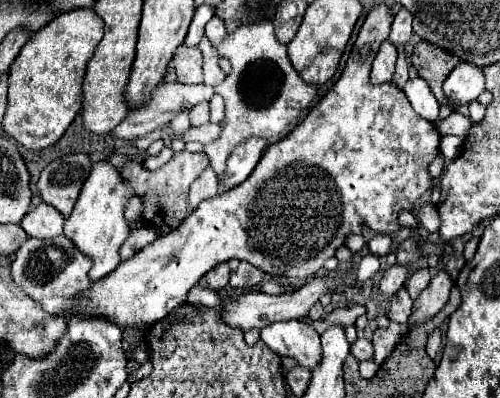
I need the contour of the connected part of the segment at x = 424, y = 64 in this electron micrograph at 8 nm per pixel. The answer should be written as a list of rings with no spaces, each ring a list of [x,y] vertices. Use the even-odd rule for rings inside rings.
[[[419,41],[413,47],[413,67],[417,69],[419,77],[423,77],[429,83],[431,93],[441,101],[441,85],[447,79],[449,71],[459,63],[455,55],[449,51],[443,51],[441,47],[429,43],[429,41]]]

